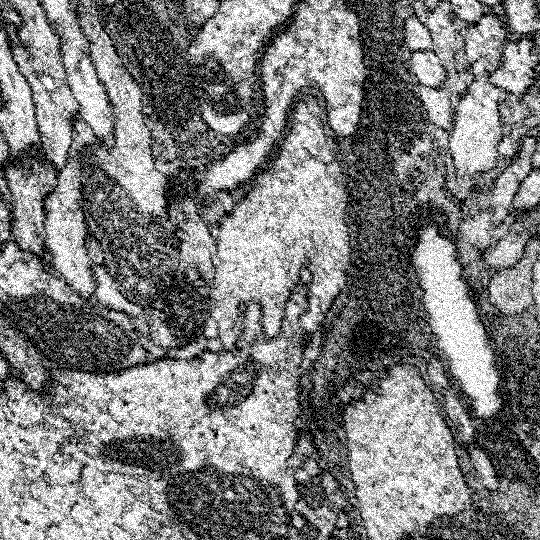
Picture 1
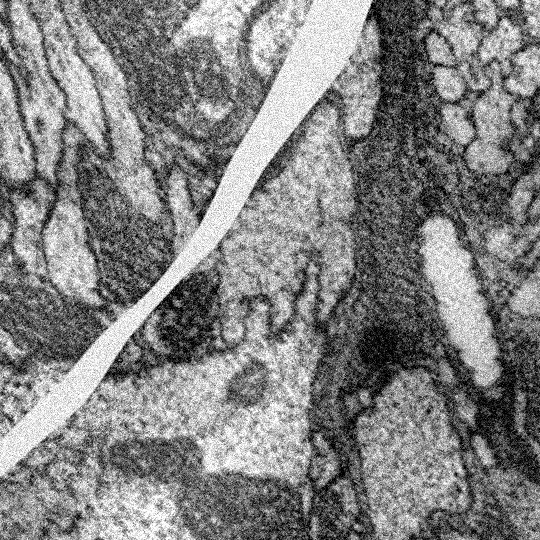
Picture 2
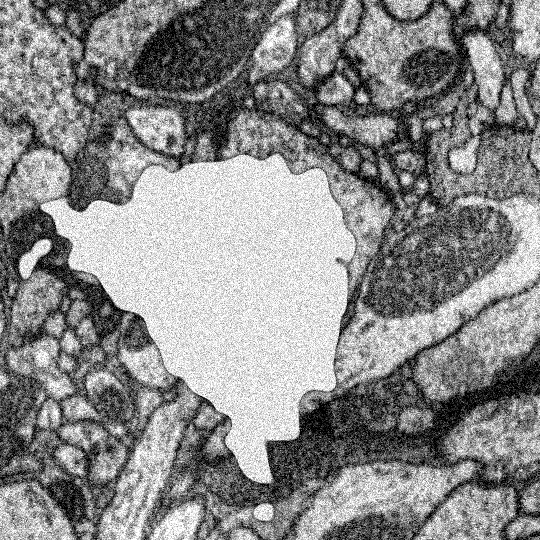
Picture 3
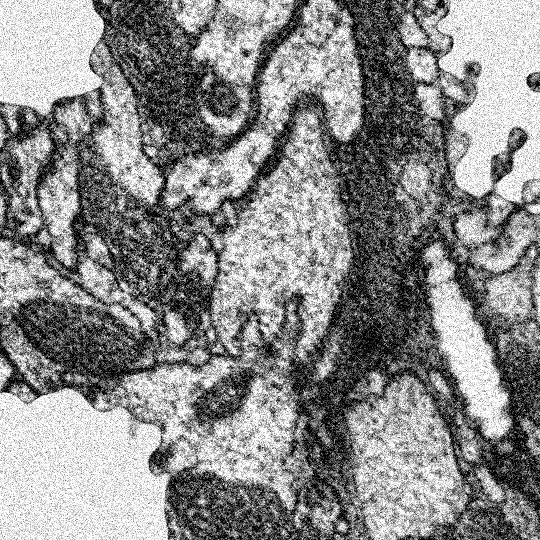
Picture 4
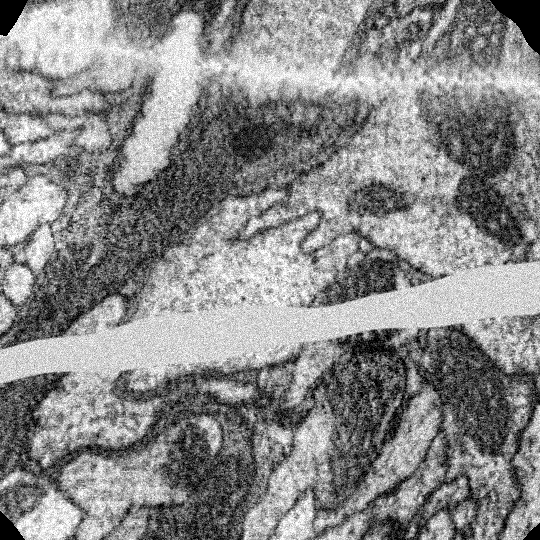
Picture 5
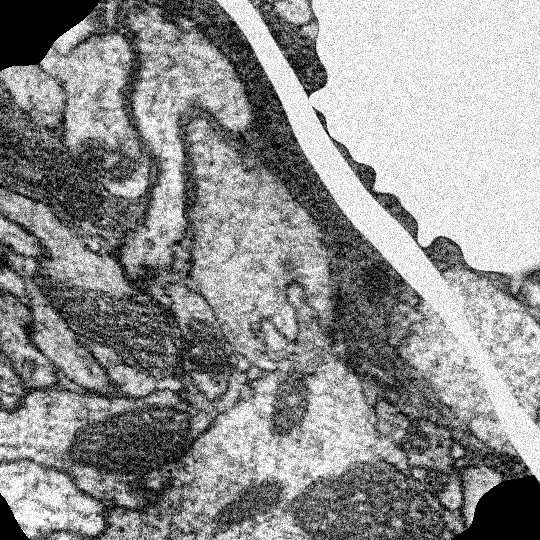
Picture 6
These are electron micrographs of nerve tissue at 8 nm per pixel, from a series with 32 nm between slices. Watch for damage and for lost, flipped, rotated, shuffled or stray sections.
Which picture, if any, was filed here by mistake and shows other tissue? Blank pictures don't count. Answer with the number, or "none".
3

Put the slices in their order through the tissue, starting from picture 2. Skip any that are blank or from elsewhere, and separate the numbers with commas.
2, 5, 1, 6, 4

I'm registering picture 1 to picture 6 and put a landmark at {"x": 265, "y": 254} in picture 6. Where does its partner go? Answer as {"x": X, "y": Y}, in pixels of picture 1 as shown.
{"x": 294, "y": 253}

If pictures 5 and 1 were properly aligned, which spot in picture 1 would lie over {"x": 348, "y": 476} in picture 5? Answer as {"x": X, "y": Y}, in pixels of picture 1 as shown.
{"x": 97, "y": 187}

